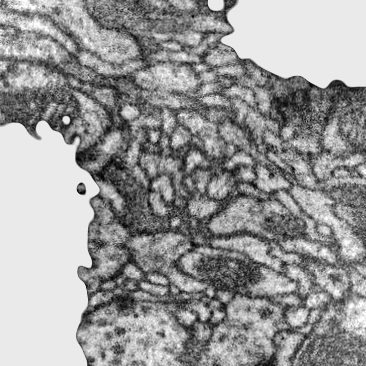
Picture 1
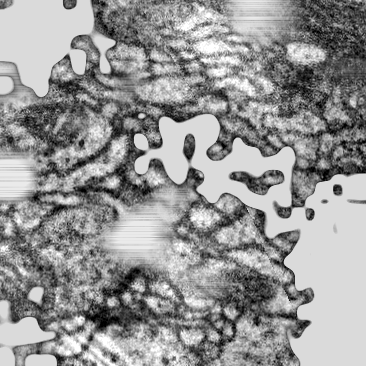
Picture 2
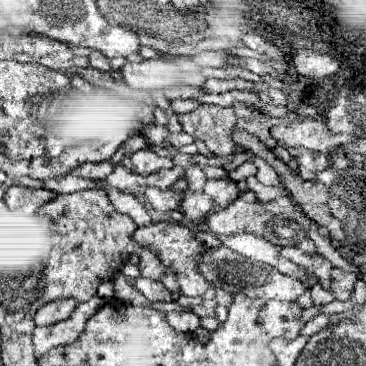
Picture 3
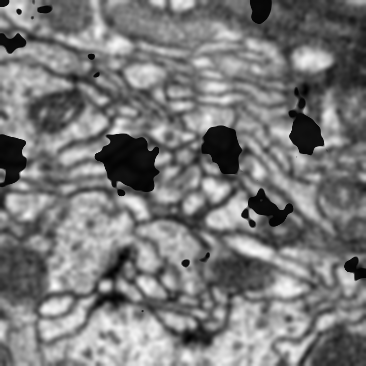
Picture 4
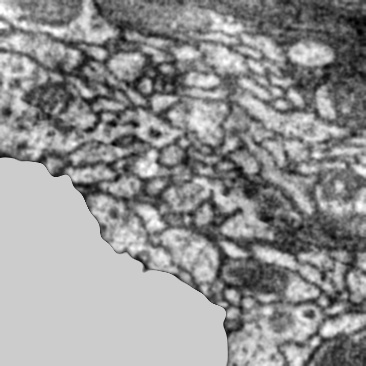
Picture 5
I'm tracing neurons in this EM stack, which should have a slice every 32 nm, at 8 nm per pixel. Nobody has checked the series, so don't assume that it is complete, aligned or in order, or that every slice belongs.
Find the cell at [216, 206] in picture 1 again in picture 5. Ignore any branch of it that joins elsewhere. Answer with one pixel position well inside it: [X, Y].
[205, 215]

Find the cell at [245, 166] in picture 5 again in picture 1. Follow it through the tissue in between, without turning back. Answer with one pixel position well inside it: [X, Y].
[266, 179]

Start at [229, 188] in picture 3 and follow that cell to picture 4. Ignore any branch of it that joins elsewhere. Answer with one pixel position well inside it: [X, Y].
[217, 189]

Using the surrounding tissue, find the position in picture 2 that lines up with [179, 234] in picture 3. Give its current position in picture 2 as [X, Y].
[186, 248]

